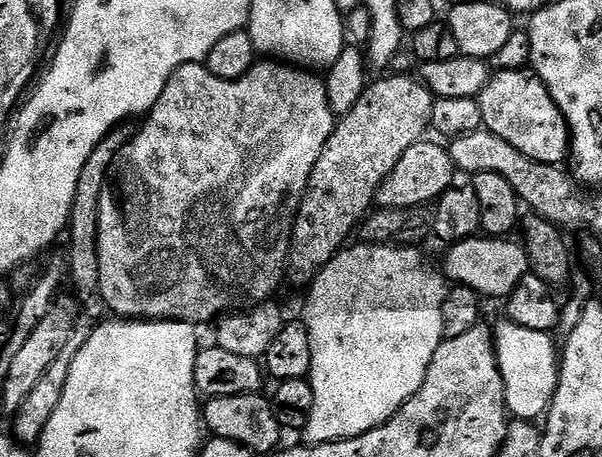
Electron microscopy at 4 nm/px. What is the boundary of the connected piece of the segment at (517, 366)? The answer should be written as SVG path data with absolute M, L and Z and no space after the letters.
M502 320L501 326L496 326L493 335L493 345L497 349L499 371L505 384L505 406L518 421L536 422L537 417L544 418L549 411L549 404L557 390L559 374L559 349L553 346L553 337L543 331L527 331L527 327L519 327L514 321Z

